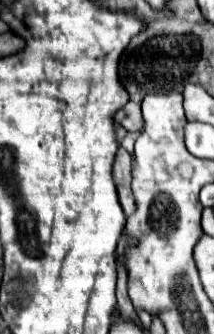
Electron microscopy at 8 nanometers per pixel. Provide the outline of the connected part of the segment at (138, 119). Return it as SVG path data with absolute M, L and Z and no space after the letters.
M130 93L130 99L128 103L116 111L114 115L114 123L122 125L126 131L140 131L144 121L142 121L142 113L140 113L140 103L142 103L142 97L144 95L132 95Z

